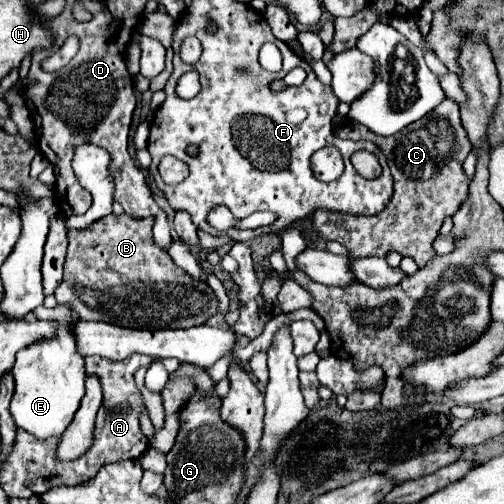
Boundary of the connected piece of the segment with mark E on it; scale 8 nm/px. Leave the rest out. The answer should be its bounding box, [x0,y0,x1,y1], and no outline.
[10,305,84,439]

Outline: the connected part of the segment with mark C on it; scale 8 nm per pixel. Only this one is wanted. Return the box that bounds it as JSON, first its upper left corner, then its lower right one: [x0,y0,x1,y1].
[311,99,472,267]

